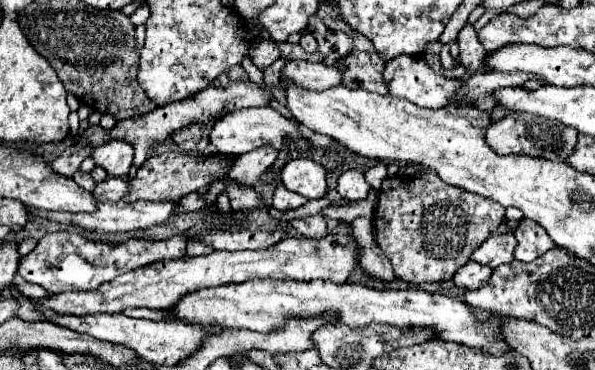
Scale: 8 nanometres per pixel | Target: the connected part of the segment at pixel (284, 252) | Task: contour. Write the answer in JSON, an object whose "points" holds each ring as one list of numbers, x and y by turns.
{"points":[[326,235,324,239,288,237,270,249,258,251,214,251,206,257,184,257,164,259,138,267,130,273,116,277,114,281,102,283,94,291,72,291,52,295,44,301,48,309,62,315,88,315,88,313,120,313,126,307,148,307,148,309,170,309,186,293,202,287,220,287,230,283,244,283,252,279,292,279,292,281,334,281,344,283,358,263,358,249,352,235]]}

